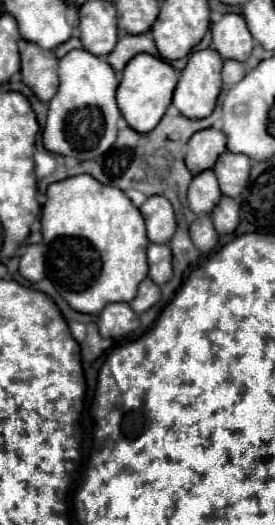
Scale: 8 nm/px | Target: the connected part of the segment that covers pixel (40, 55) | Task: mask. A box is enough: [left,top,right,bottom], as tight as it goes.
[19,41,59,101]

